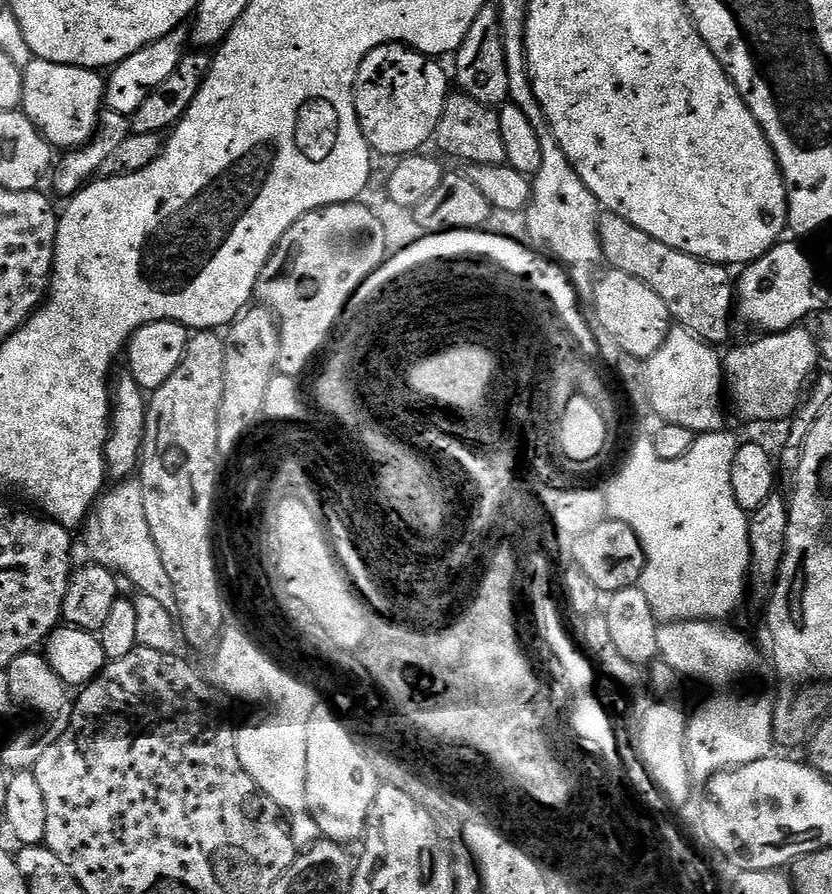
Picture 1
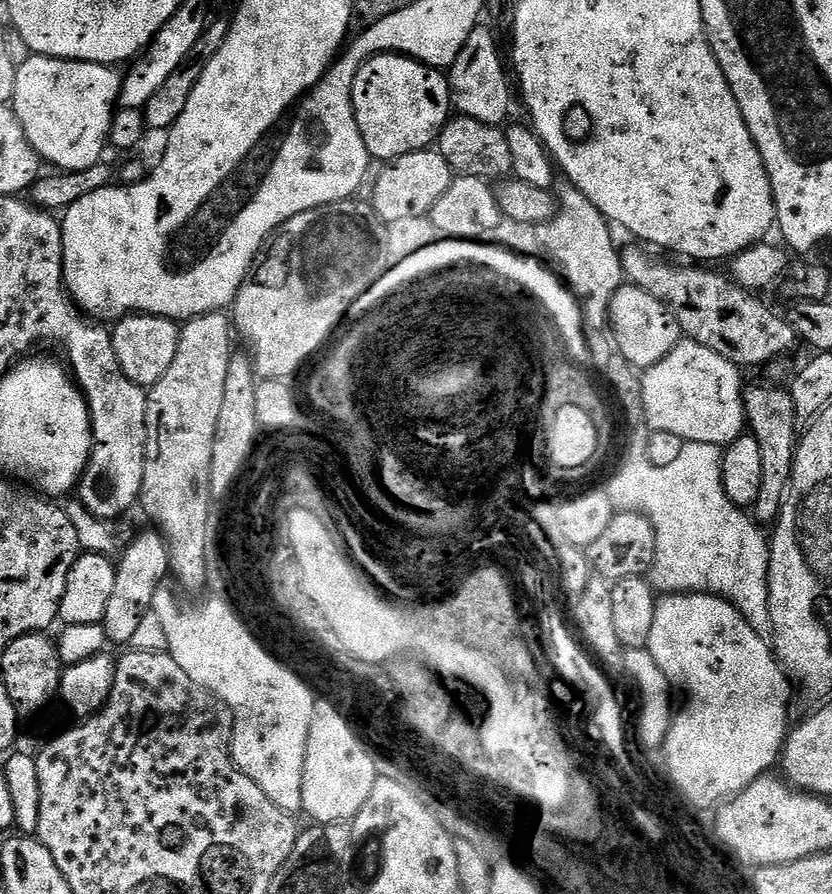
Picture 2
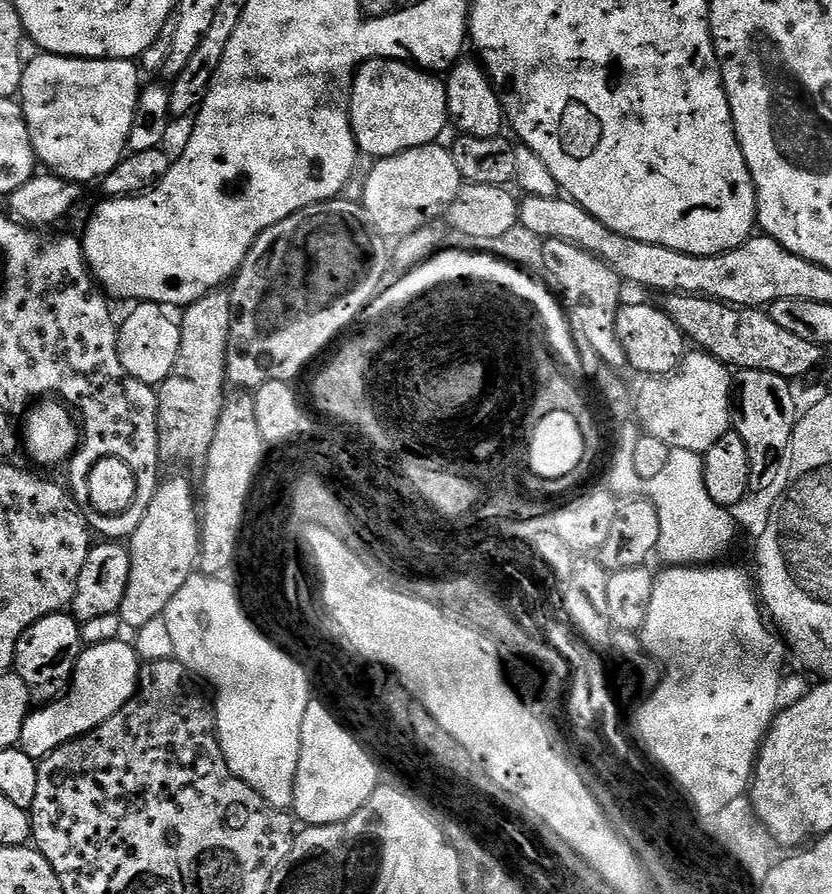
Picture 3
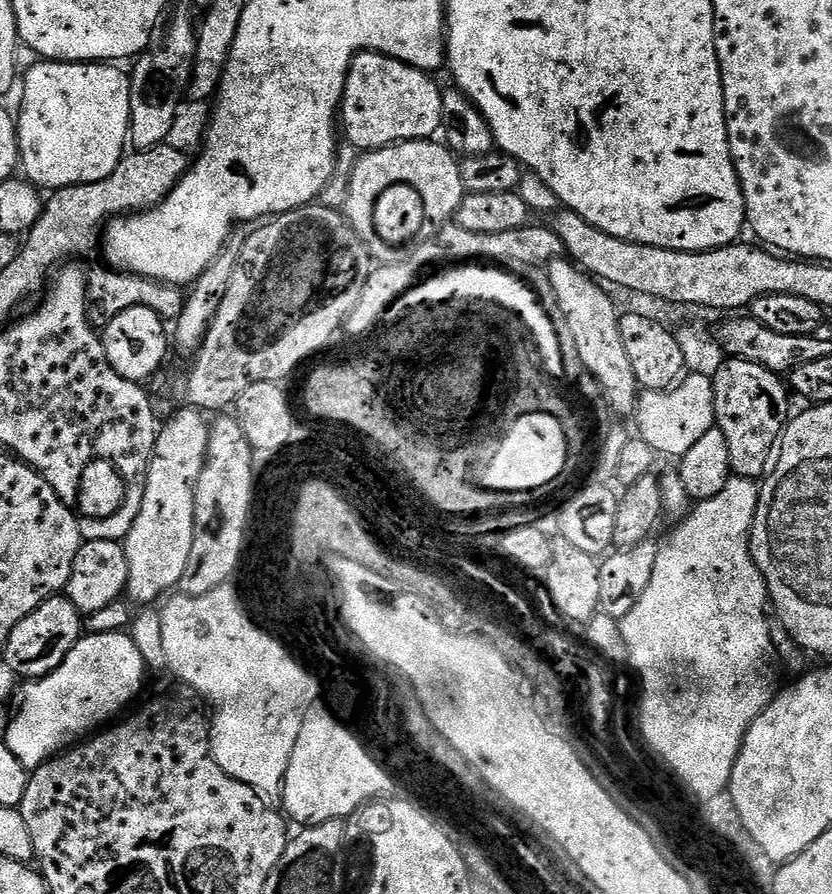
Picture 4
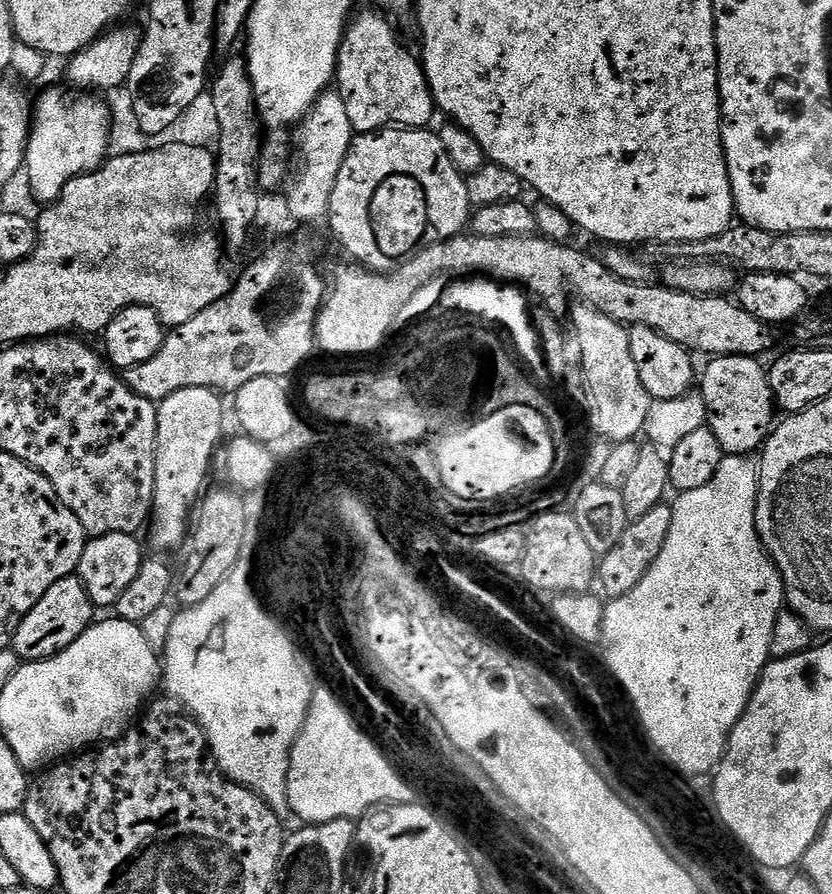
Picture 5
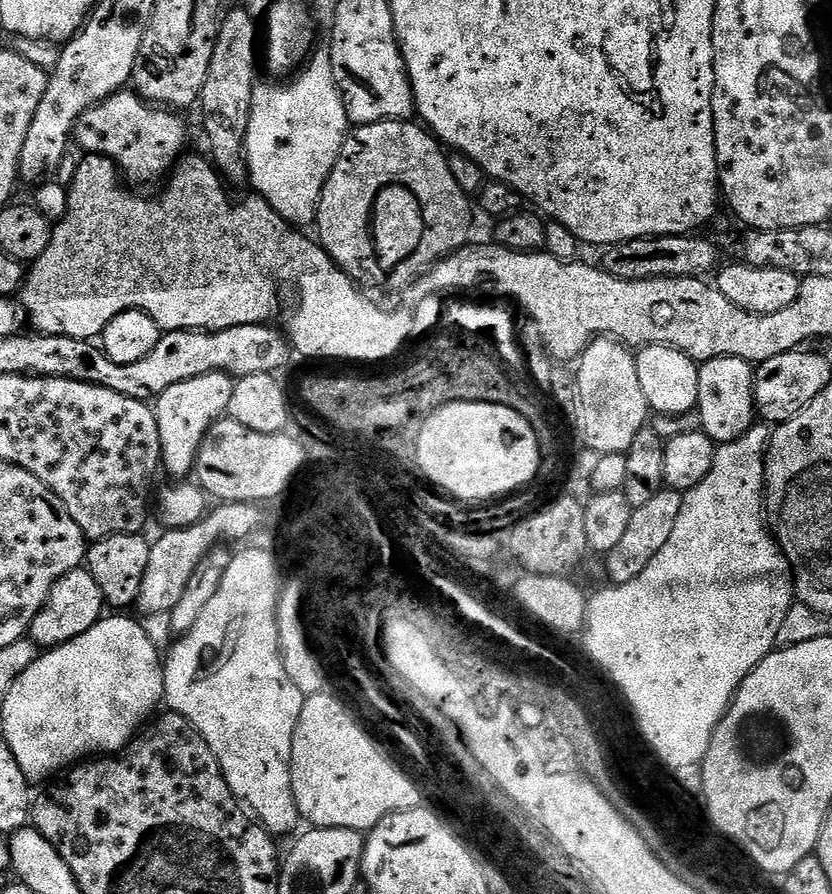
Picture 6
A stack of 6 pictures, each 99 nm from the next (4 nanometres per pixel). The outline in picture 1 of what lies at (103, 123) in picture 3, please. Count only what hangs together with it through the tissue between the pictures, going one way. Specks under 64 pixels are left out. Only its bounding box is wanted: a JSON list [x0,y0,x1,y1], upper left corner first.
[21,58,106,150]

